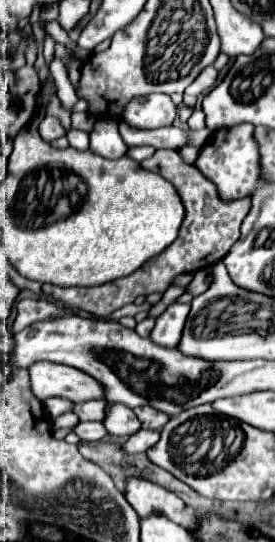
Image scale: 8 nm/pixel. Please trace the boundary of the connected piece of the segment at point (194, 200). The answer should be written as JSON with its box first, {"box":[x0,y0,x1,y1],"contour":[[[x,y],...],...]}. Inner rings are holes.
{"box":[43,150,251,316],"contour":[[[157,150],[151,158],[143,160],[141,166],[167,178],[177,188],[177,192],[185,204],[187,214],[181,224],[177,240],[167,250],[163,250],[159,256],[145,262],[139,270],[135,270],[127,278],[117,278],[113,282],[105,282],[105,284],[93,286],[93,288],[61,288],[55,284],[43,284],[43,292],[47,296],[53,296],[69,306],[87,310],[97,316],[109,316],[117,308],[135,302],[135,298],[141,294],[147,296],[153,292],[165,292],[179,274],[197,272],[201,268],[211,268],[211,264],[225,258],[229,248],[237,242],[239,226],[251,206],[249,198],[239,198],[239,200],[229,200],[229,202],[221,200],[217,186],[213,182],[209,182],[205,176],[201,176],[201,172],[197,172],[195,166],[185,164],[175,150]]]}

